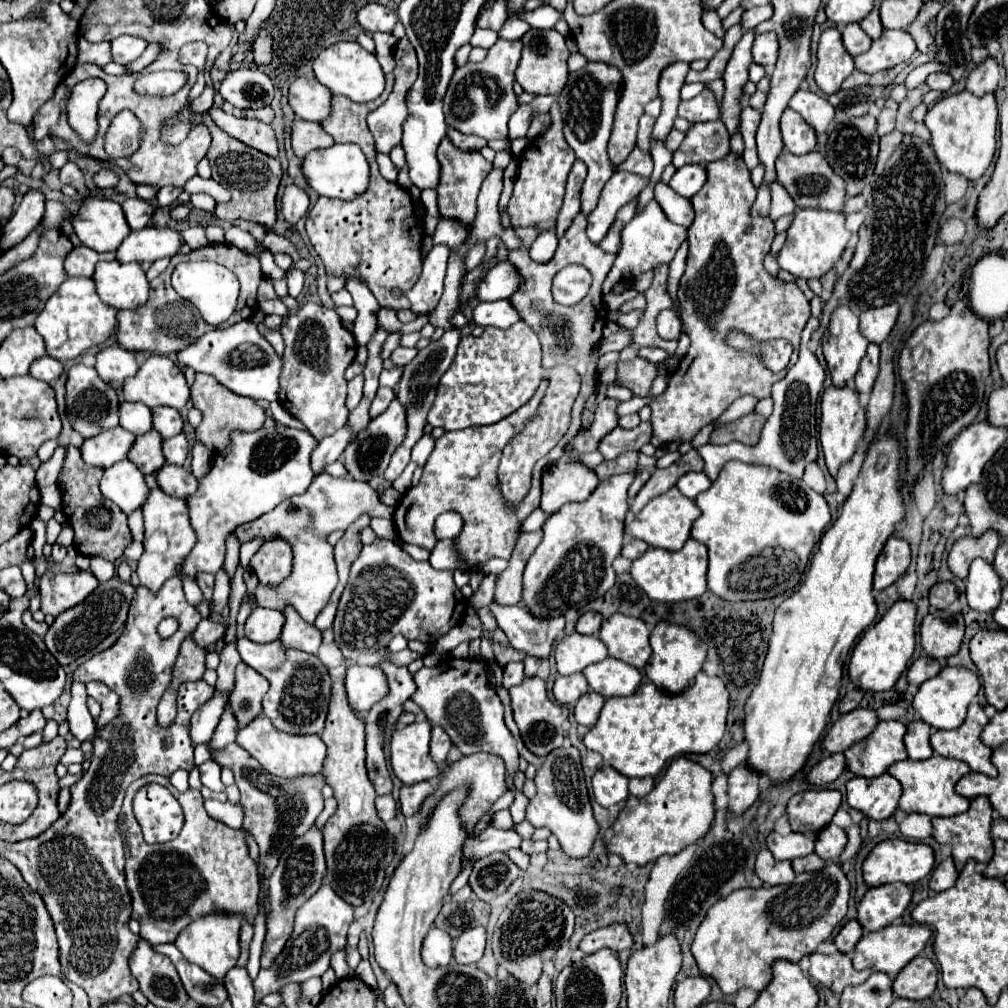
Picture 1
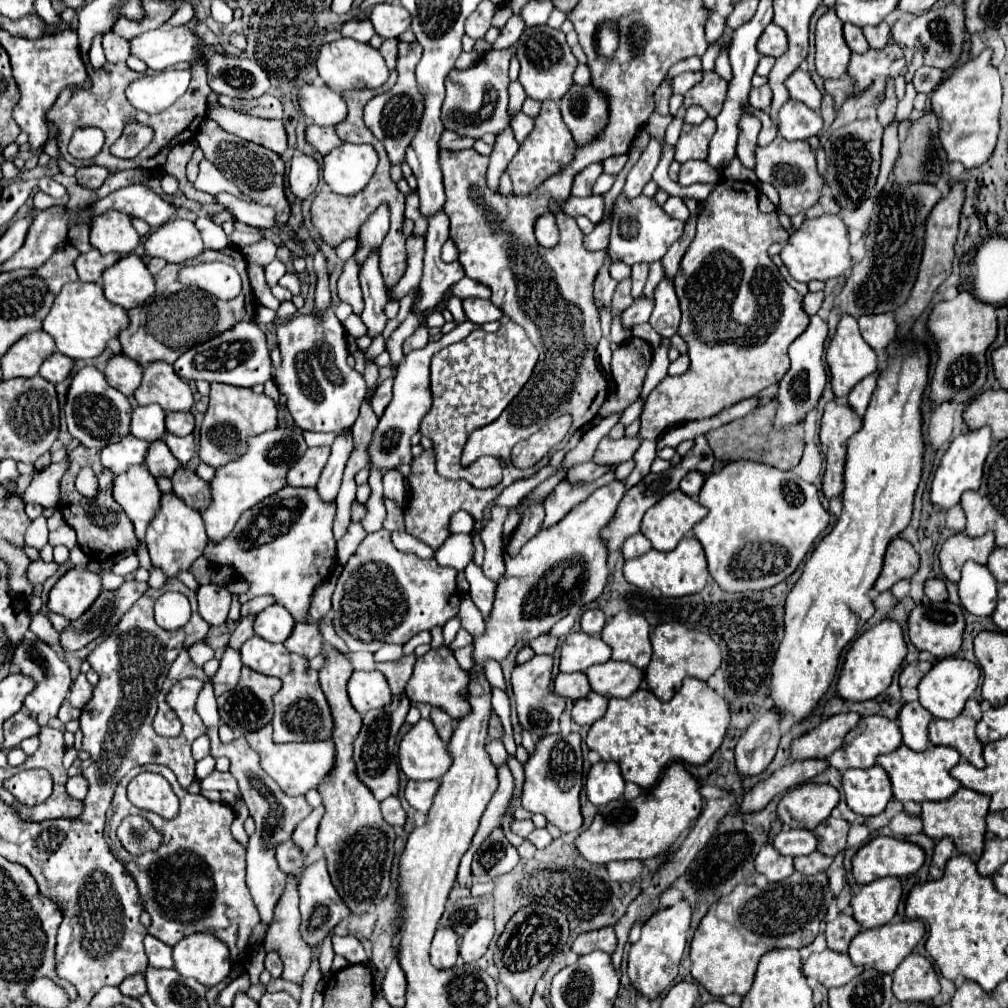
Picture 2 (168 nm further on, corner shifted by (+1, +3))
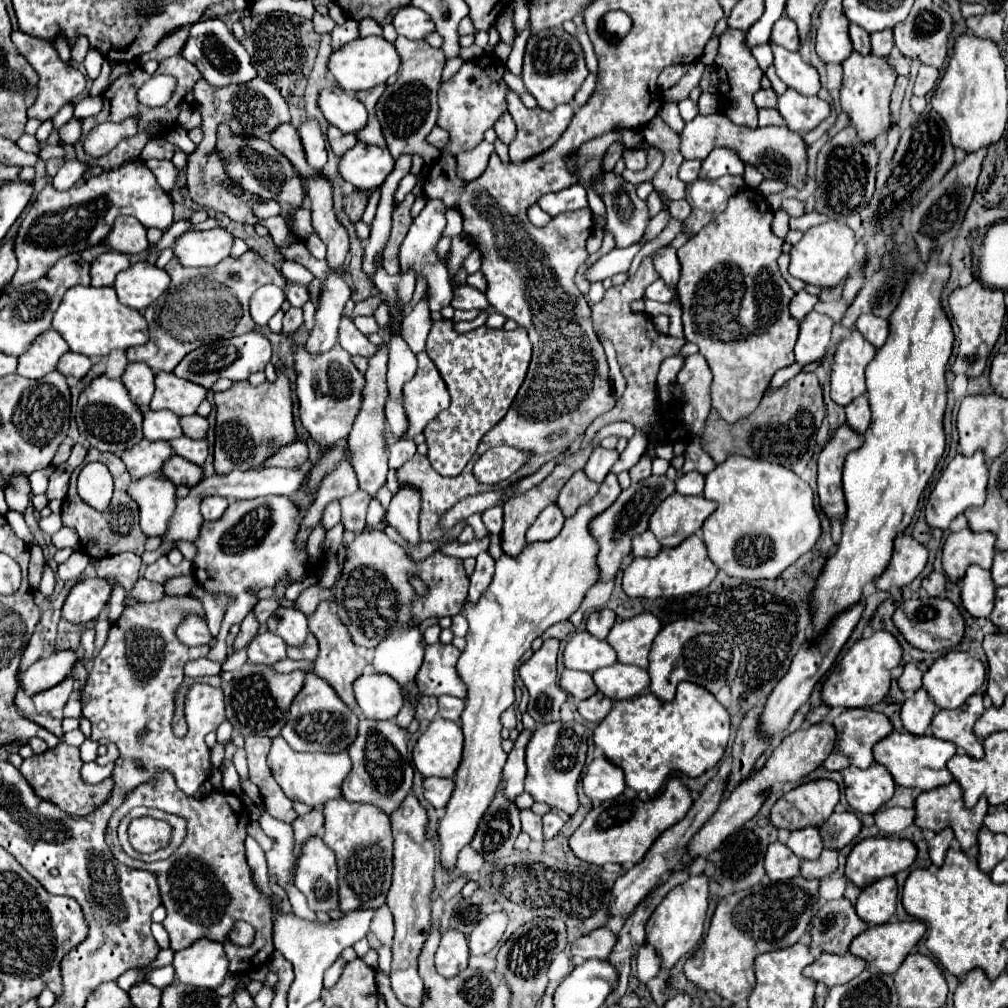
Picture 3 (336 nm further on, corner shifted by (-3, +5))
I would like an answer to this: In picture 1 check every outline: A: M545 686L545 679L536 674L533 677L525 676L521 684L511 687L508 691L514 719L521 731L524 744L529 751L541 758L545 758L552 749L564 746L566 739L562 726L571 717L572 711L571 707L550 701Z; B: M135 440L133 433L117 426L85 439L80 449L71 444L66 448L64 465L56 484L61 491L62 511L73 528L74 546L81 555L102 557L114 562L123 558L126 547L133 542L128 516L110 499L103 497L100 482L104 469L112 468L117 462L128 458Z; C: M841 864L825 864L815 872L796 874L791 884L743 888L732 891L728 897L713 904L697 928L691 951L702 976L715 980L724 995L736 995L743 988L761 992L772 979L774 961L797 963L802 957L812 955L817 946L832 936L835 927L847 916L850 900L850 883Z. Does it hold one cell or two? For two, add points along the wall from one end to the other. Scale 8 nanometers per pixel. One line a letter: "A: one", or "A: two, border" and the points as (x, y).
A: one
B: two, border (80, 449), (81, 457), (88, 464), (103, 470)
C: one

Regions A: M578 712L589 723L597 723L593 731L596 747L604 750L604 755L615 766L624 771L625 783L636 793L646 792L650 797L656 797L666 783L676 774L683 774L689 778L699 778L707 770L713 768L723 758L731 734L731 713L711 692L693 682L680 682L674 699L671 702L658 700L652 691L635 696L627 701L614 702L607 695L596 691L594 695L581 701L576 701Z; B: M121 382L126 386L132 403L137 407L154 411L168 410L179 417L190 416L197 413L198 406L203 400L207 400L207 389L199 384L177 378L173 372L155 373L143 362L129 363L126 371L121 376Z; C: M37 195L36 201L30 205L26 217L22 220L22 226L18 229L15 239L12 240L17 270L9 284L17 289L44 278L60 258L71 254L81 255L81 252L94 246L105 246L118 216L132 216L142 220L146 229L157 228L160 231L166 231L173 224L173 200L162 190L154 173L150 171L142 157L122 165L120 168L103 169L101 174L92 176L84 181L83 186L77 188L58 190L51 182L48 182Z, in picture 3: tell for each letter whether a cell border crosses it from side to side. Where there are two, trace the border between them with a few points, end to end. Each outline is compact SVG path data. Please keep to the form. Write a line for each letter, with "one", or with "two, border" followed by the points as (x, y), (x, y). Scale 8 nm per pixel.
A: two, border (614, 702), (608, 713), (597, 723)
B: two, border (156, 374), (154, 376), (153, 395), (148, 407)
C: one

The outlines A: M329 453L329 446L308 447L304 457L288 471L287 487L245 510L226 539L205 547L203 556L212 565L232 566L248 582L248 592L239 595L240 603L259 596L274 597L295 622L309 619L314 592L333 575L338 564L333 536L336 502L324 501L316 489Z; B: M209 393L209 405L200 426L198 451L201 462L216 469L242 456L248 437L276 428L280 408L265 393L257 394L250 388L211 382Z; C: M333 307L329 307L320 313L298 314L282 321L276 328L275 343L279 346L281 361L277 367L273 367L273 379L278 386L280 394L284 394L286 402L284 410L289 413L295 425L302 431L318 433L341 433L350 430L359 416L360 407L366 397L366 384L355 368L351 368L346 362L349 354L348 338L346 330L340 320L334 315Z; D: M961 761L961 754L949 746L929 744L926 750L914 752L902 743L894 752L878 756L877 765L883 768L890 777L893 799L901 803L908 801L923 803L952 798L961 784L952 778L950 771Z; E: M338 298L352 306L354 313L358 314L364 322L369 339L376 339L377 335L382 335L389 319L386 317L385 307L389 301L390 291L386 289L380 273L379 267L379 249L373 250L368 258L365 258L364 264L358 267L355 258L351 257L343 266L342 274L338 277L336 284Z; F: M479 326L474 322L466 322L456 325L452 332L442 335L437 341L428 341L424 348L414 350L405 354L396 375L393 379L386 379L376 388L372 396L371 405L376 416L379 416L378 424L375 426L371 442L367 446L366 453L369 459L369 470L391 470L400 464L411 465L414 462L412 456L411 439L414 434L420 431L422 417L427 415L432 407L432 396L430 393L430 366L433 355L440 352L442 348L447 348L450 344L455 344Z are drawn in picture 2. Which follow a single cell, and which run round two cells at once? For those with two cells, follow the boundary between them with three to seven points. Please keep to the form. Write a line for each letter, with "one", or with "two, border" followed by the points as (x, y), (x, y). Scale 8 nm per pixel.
A: two, border (287, 486), (301, 486), (315, 487)
B: one
C: one
D: one
E: two, border (359, 267), (358, 283), (362, 292), (363, 304), (359, 314)
F: two, border (393, 379), (390, 400), (379, 417)

